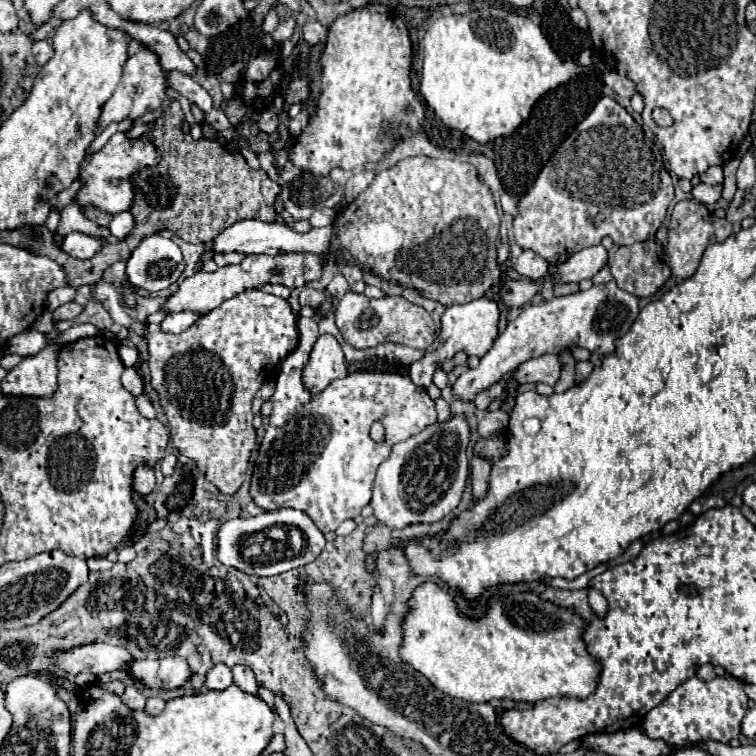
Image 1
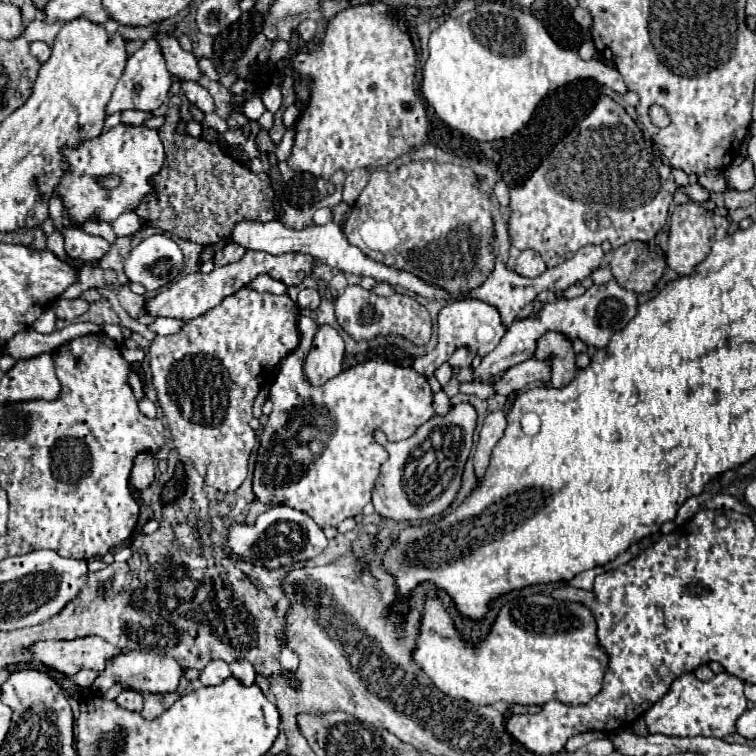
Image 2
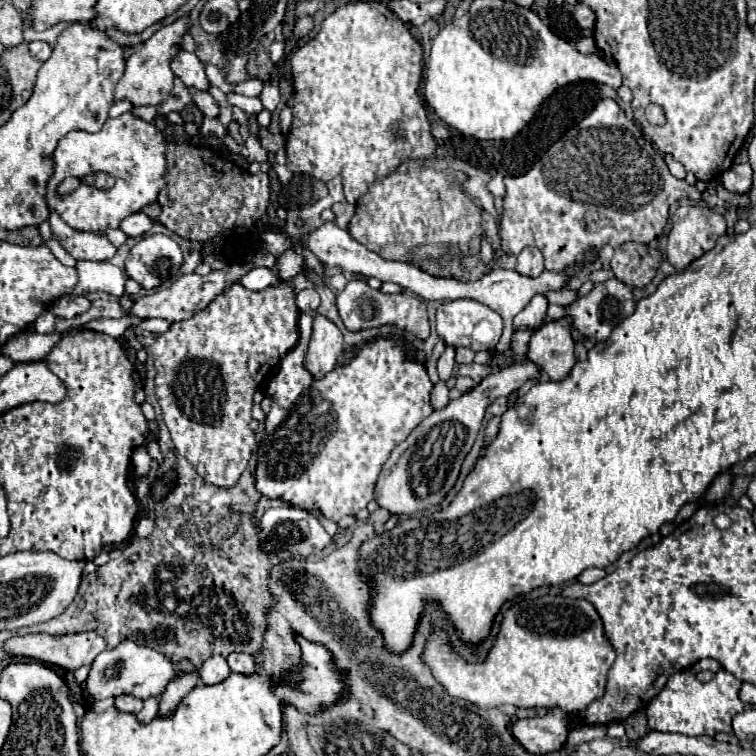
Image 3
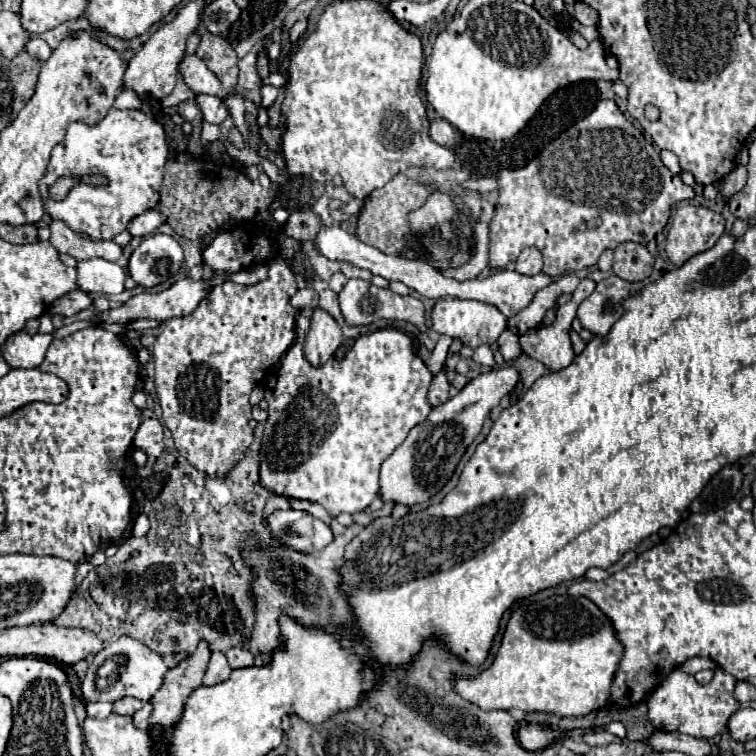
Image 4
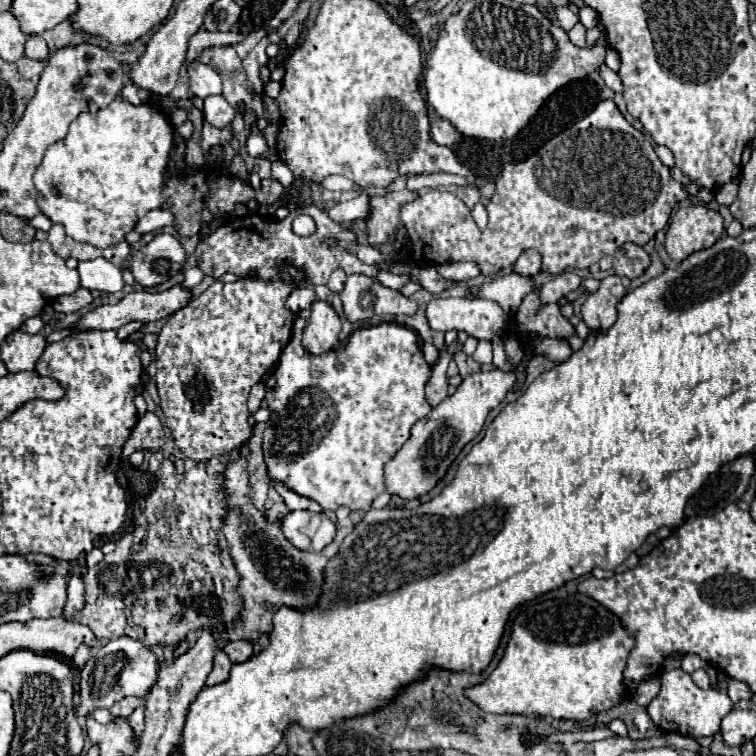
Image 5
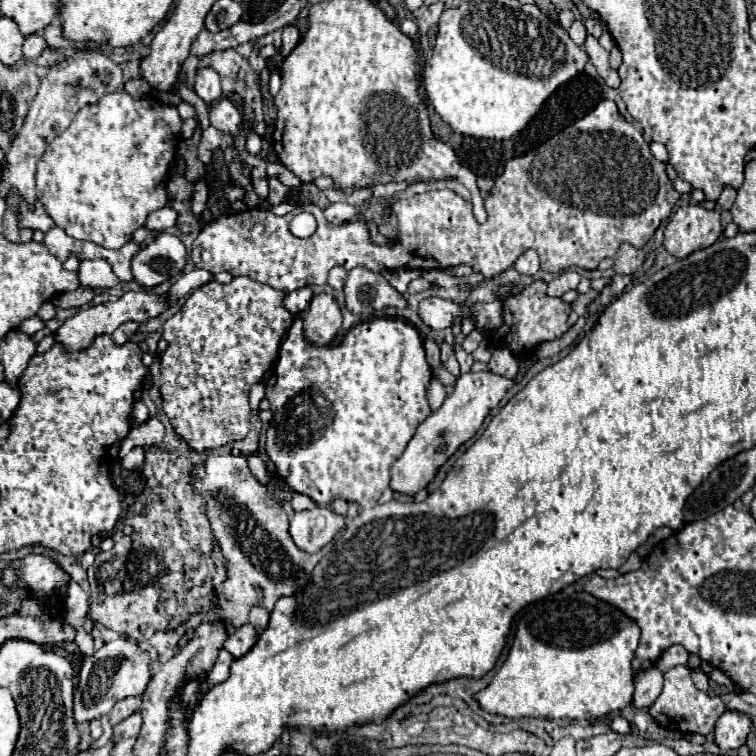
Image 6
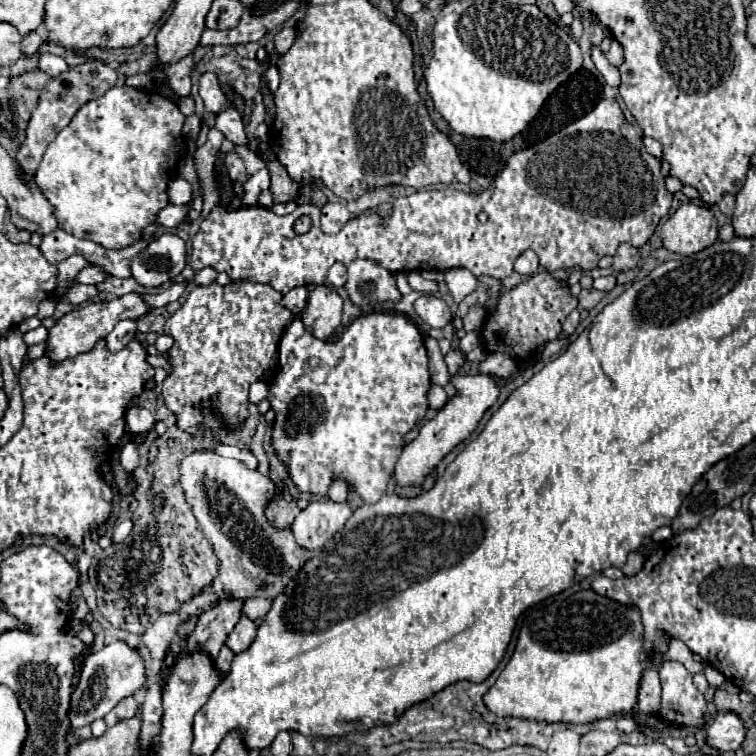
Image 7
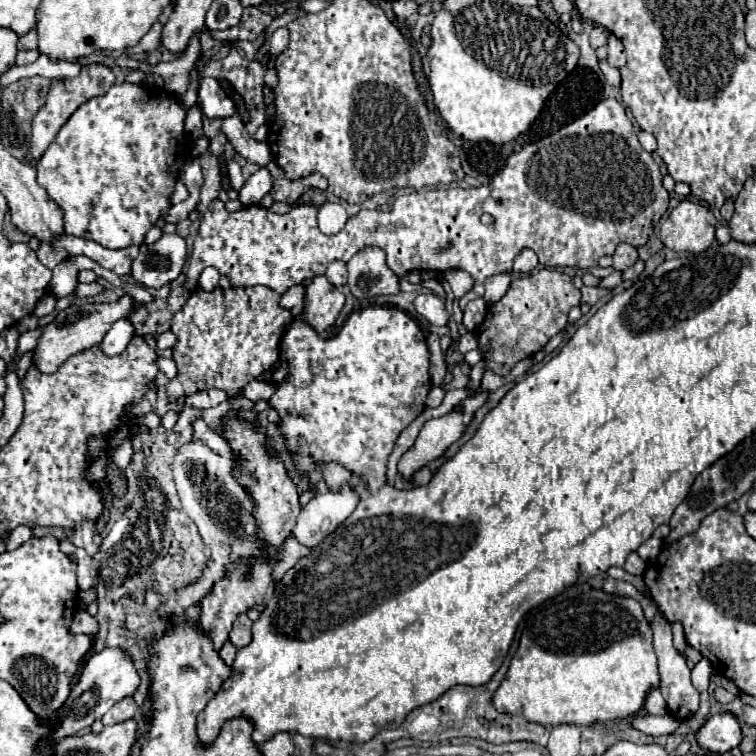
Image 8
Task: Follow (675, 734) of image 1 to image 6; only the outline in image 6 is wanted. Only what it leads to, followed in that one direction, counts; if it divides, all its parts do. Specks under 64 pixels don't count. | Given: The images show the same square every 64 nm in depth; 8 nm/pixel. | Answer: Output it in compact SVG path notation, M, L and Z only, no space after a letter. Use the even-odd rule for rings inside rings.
M676 666L664 674L664 690L656 702L648 708L650 716L664 728L680 734L710 734L714 732L716 720L726 712L726 702L720 696L710 696L694 686L690 678L690 668Z

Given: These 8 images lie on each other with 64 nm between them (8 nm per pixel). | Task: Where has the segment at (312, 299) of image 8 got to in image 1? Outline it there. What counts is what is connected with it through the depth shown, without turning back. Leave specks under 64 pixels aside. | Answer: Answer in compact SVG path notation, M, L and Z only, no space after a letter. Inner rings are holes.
M322 334L312 348L308 364L304 366L304 388L308 388L308 392L312 394L318 394L330 382L344 376L348 376L348 368L340 344L336 342L336 338Z

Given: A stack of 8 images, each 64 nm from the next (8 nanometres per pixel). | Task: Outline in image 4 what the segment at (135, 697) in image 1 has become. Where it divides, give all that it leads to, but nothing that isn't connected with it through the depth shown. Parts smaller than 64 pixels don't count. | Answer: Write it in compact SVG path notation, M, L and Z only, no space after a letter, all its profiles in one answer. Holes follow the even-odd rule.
M120 698L114 702L114 712L116 714L128 714L132 716L134 712L138 712L142 708L142 700L136 700L136 698Z

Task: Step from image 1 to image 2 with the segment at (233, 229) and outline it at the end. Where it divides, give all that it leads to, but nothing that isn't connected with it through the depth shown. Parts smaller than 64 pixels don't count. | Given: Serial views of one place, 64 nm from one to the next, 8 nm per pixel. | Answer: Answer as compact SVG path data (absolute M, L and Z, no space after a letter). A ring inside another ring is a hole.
M274 220L274 222L240 222L236 224L236 228L230 232L230 238L228 242L232 244L238 244L246 250L260 250L260 252L268 252L268 254L286 254L286 252L304 252L304 254L312 254L314 258L322 260L324 264L332 266L332 268L338 268L342 272L352 272L352 274L362 274L362 276L370 276L378 282L388 282L388 284L398 284L398 286L404 286L406 290L410 292L416 292L420 296L426 296L426 298L450 298L448 292L436 288L436 286L430 286L426 284L424 280L416 278L414 274L408 274L408 272L398 272L396 268L390 268L390 266L384 266L380 262L374 262L370 260L368 256L364 256L356 246L350 246L346 236L342 234L340 230L340 224L336 222L330 222L330 224L324 224L324 226L308 226L308 228L302 228L302 230L292 230L292 228L286 228L280 220Z

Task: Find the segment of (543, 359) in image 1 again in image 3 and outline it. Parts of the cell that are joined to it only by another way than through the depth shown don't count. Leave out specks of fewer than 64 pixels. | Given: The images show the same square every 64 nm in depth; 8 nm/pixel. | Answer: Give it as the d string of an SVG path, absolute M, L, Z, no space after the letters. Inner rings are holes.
M530 360L510 364L490 374L474 390L462 394L456 400L450 400L446 408L434 410L410 432L404 442L400 442L392 450L390 458L382 466L374 498L378 506L386 508L394 516L414 516L422 510L440 506L440 502L446 498L446 494L454 488L458 480L460 466L476 440L488 402L498 396L508 396L510 392L518 390L526 380L540 378L540 374L542 368Z

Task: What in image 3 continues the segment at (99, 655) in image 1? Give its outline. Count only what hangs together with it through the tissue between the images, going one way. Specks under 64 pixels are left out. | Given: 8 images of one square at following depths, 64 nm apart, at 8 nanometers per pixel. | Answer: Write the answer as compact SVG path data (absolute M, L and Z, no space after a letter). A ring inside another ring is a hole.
M80 632L80 634L68 634L68 636L48 636L48 634L30 634L30 636L22 636L22 638L12 638L4 644L4 650L16 656L24 656L24 658L32 658L44 664L52 664L64 670L74 672L80 666L92 666L92 660L96 660L96 656L104 650L108 650L108 644L102 636L98 636L96 632Z

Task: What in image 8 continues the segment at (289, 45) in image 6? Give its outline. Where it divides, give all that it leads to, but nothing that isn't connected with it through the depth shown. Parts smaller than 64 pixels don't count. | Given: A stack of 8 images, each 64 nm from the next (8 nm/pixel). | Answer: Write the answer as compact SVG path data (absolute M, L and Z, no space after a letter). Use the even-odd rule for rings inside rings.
M278 28L272 36L270 36L270 52L272 54L282 54L286 48L288 48L288 42L290 42L290 32L288 28Z

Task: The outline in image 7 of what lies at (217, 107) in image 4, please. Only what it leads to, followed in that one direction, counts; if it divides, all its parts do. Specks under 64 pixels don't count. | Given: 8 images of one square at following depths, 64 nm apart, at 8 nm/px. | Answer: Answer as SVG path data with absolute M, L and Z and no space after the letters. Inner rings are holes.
M226 106L216 114L216 128L234 144L246 144L248 138L244 134L244 124L234 106Z

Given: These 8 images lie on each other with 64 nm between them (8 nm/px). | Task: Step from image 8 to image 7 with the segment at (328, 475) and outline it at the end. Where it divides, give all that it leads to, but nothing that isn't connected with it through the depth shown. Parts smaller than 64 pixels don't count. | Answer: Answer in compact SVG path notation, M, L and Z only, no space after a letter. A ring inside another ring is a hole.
M334 480L334 482L332 482L332 486L330 486L330 492L328 492L328 498L330 498L332 502L340 504L340 502L344 502L344 500L346 500L346 496L348 496L346 484L344 484L342 480Z

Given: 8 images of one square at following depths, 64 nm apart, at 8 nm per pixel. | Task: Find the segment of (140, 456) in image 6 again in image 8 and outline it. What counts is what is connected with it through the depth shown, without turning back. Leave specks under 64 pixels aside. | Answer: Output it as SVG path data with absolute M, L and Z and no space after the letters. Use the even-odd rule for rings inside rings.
M124 442L122 446L118 446L118 448L114 448L114 454L112 454L112 460L124 470L130 462L132 462L132 444L128 444L128 442Z

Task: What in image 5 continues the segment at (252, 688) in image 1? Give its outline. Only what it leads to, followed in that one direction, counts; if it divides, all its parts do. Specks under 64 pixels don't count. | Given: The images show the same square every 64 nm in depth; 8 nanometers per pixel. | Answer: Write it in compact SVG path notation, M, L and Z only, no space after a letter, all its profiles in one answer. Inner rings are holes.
M244 640L228 642L224 646L224 652L232 660L232 664L242 664L244 660L250 660L252 658L252 644L250 642L244 642Z

